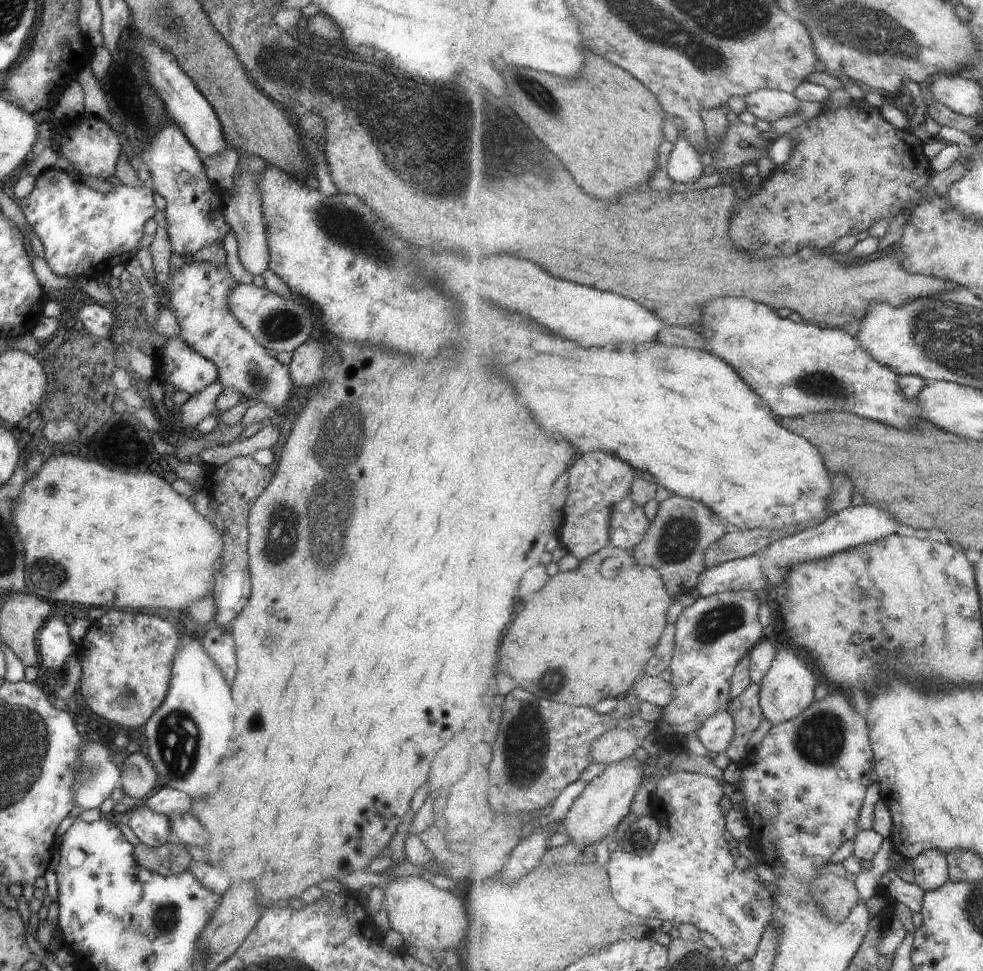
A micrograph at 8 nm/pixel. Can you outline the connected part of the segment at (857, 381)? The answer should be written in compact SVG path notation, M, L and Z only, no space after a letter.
M719 298L715 302L709 302L705 308L705 322L701 322L701 330L697 330L704 336L704 340L708 345L708 352L721 357L725 362L728 362L742 376L743 380L762 396L763 402L769 406L777 417L784 419L794 419L795 417L807 417L810 414L829 413L834 411L843 411L853 413L863 418L868 418L874 421L891 425L899 429L910 429L915 420L915 425L918 425L918 420L925 419L920 412L920 398L907 399L901 388L901 376L895 370L888 367L886 364L880 363L872 354L862 346L862 344L849 334L845 334L841 328L819 328L813 324L795 324L791 320L783 320L779 318L769 306L753 302L753 300L745 300L745 298Z

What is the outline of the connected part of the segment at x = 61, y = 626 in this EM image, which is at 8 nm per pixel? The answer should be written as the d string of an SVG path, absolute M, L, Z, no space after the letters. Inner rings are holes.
M49 616L37 635L37 652L42 666L53 672L64 669L76 645L69 639L68 625L59 617Z

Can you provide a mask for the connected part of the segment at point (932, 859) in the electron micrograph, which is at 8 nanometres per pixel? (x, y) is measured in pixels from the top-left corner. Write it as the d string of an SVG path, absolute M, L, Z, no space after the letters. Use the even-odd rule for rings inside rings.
M931 849L921 853L911 862L915 883L927 891L936 891L950 880L947 857L940 851Z

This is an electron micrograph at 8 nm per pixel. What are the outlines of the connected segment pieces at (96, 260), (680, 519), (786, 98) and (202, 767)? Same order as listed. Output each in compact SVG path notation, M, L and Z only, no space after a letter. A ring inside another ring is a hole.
M54 167L44 170L34 179L34 189L16 201L26 223L42 242L43 259L53 274L63 277L82 276L97 280L99 276L109 273L116 264L125 265L134 256L135 246L143 236L143 224L156 211L151 198L153 190L149 186L118 186L113 192L102 194L89 189L63 169Z
M678 495L667 498L659 505L658 514L646 532L646 537L627 552L641 566L658 570L671 595L694 592L699 575L709 568L705 562L706 550L727 534L723 526L715 523L713 513L706 504L695 499Z
M763 89L746 96L746 110L756 118L775 122L788 114L795 114L801 102L793 93L775 89Z
M182 629L179 632L183 636L179 650L172 658L163 706L159 706L142 725L147 740L146 756L153 763L159 782L188 794L196 801L206 797L209 790L213 793L221 784L220 758L232 733L232 716L236 707L221 669L208 657L202 643L188 637Z

